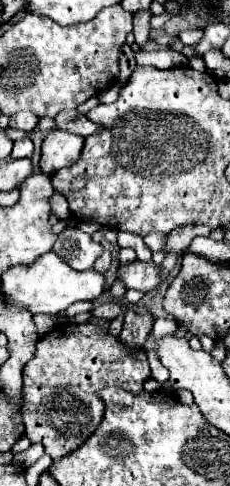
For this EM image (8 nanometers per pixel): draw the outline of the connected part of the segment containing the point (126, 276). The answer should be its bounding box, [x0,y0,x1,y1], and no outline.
[117,261,159,293]

